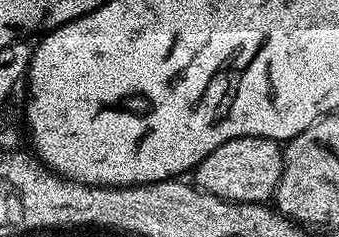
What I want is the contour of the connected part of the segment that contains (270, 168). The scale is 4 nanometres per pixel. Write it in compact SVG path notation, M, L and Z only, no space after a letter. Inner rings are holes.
M240 137L215 147L207 159L195 170L195 184L224 201L256 201L265 203L277 192L277 184L283 171L283 149L280 144L266 137Z

